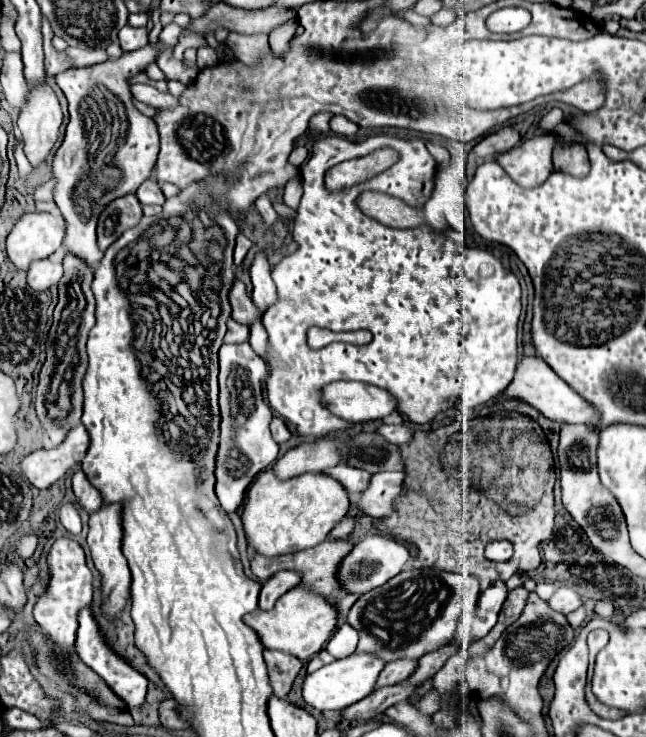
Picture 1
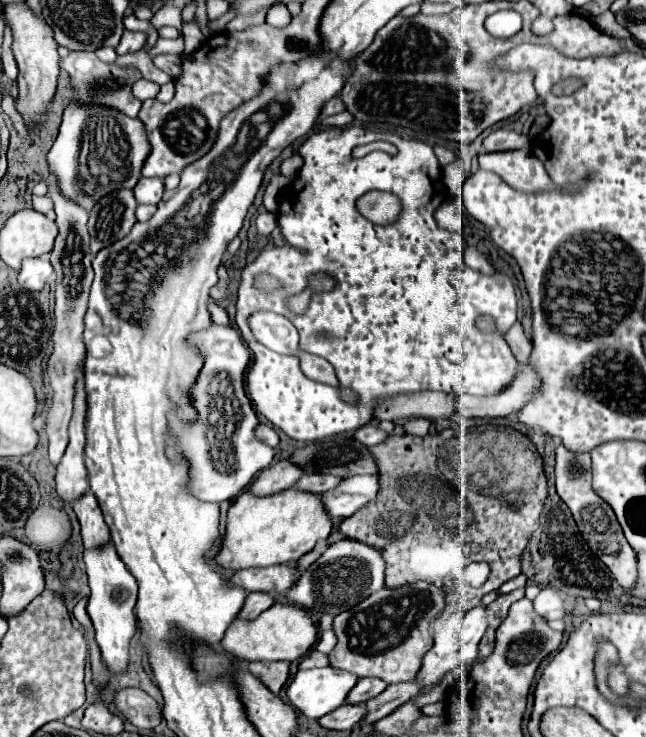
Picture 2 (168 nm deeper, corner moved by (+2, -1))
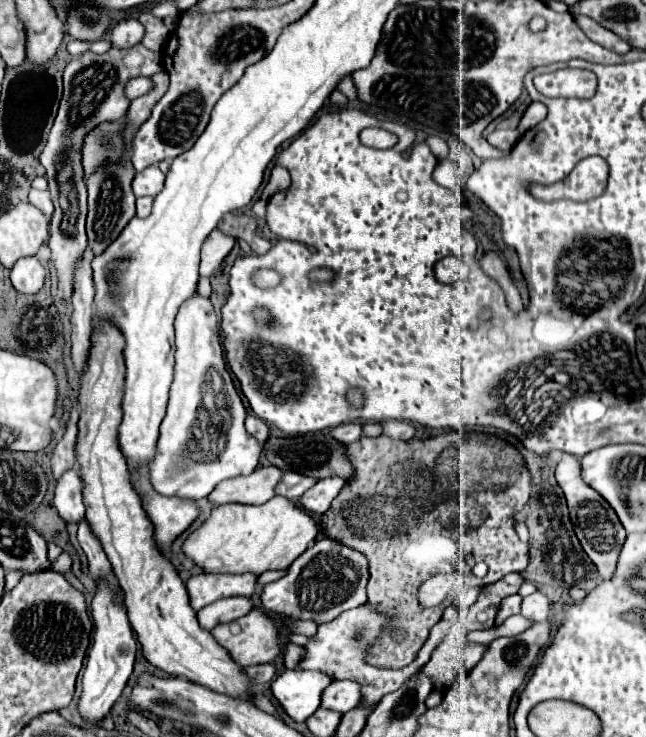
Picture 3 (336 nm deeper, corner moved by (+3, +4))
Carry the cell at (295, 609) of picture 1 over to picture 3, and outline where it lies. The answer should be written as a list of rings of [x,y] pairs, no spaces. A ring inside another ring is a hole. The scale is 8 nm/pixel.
[[[251,610],[247,616],[229,622],[229,624],[219,624],[217,628],[211,630],[213,638],[229,652],[229,656],[245,666],[253,666],[253,664],[267,664],[273,662],[281,650],[279,646],[279,624],[275,624],[263,610]]]

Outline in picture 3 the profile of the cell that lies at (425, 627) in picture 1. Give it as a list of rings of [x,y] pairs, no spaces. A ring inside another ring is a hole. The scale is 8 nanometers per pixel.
[[[363,604],[355,610],[347,610],[343,612],[339,618],[335,618],[333,622],[327,622],[323,626],[317,628],[317,634],[305,644],[305,654],[299,662],[297,668],[303,670],[317,670],[323,672],[331,678],[347,678],[347,680],[355,680],[361,686],[361,704],[363,706],[375,706],[385,694],[395,692],[397,688],[401,688],[407,680],[411,680],[415,676],[415,672],[419,672],[425,662],[429,660],[431,652],[433,652],[433,644],[425,644],[423,650],[417,654],[417,658],[401,668],[401,670],[387,670],[387,668],[375,668],[371,664],[365,662],[367,656],[367,644],[371,644],[375,640],[375,634],[381,634],[381,628],[385,626],[389,618],[383,614],[377,614],[371,606]]]

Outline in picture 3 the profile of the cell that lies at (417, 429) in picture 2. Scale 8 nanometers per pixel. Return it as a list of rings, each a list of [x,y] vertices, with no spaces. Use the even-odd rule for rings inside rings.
[[[389,420],[389,422],[379,422],[381,430],[385,436],[393,438],[393,440],[409,440],[415,436],[415,428],[409,422],[397,422],[397,420]]]

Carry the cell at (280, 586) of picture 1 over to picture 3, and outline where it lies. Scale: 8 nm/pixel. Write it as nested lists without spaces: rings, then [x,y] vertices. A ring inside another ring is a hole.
[[[221,598],[205,608],[201,608],[197,612],[197,618],[199,618],[199,624],[205,628],[205,630],[213,630],[217,624],[227,624],[227,622],[233,622],[241,616],[245,616],[249,610],[253,608],[251,600],[249,598]]]

